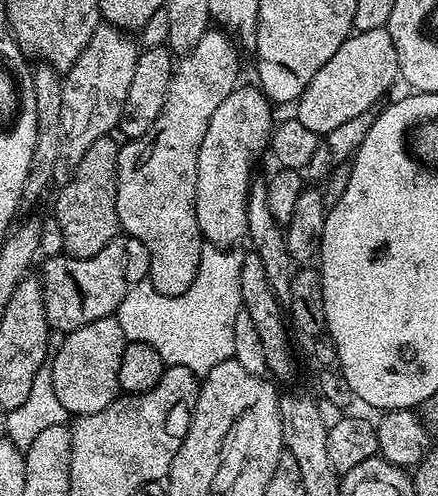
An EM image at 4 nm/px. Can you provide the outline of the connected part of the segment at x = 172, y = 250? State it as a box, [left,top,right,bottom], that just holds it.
[118,28,239,289]

